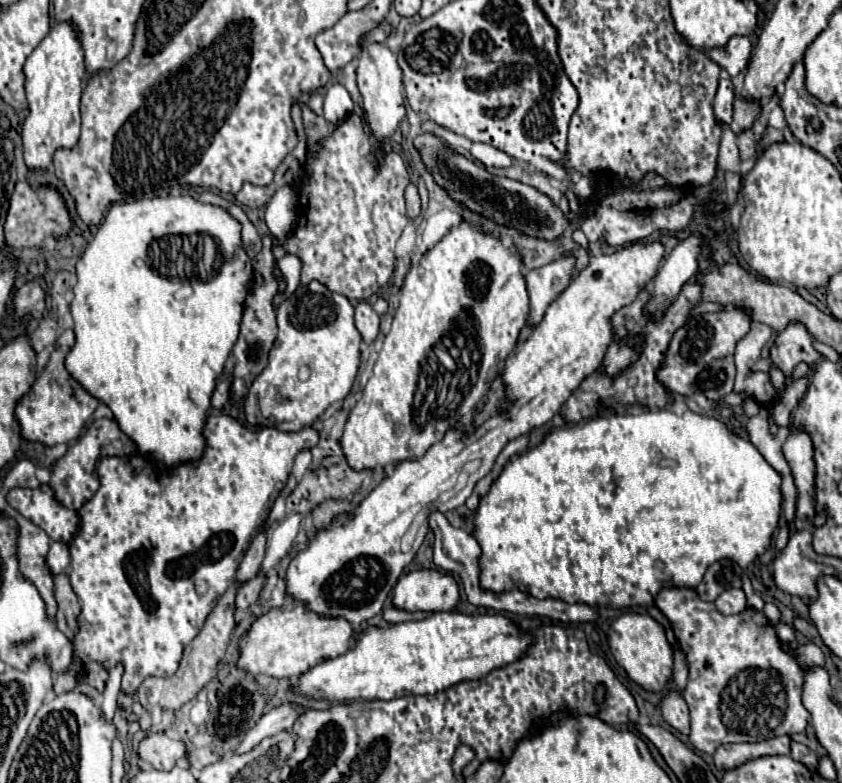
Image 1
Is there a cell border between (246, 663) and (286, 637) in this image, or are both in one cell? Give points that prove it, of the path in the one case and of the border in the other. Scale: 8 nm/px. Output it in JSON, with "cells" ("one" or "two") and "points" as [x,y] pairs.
{"cells":"one","points":[[263,647]]}

